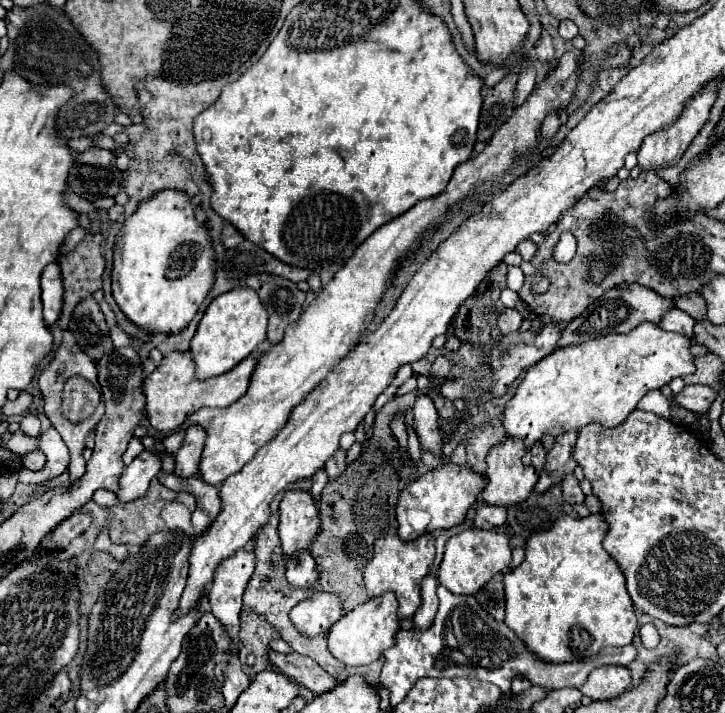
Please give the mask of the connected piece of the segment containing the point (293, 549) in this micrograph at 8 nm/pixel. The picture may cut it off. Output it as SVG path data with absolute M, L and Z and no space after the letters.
M288 490L280 502L280 542L286 556L306 550L318 532L320 520L308 490Z

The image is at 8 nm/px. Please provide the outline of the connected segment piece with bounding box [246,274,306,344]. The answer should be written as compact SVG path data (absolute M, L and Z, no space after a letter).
M252 274L246 278L246 286L260 296L268 312L268 340L272 344L280 342L286 326L302 314L306 292L298 290L294 282L272 274Z

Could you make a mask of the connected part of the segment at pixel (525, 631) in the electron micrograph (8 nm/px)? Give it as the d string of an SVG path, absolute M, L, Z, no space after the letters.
M562 514L548 530L528 538L524 562L504 576L506 618L504 622L526 642L526 646L546 662L572 662L598 654L604 646L626 646L636 632L634 604L626 590L624 574L616 560L602 548L608 524L602 514L572 518Z

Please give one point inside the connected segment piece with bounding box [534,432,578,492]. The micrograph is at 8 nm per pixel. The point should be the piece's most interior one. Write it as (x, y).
(560, 462)

